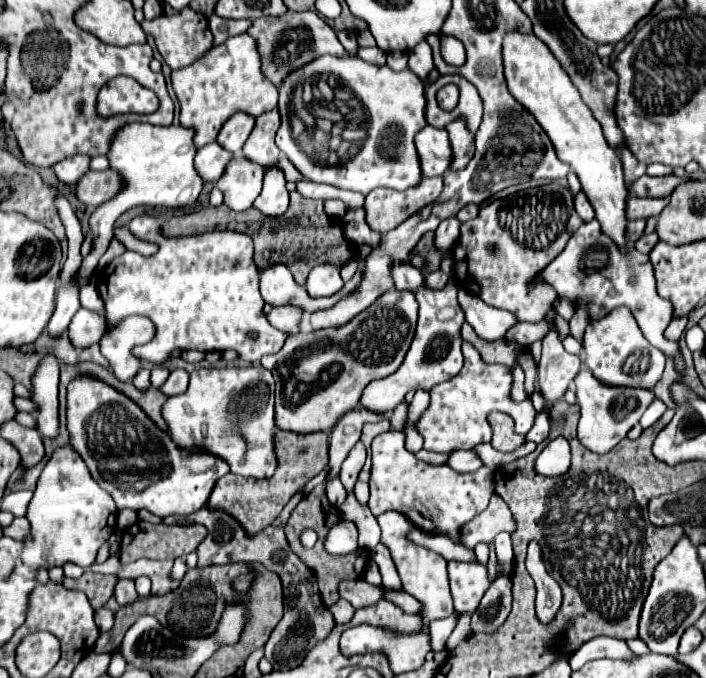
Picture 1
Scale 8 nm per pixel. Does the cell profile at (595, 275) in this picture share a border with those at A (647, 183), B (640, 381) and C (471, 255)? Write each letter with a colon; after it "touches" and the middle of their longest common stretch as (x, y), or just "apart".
A: apart
B: touches (636, 323)
C: touches (548, 264)

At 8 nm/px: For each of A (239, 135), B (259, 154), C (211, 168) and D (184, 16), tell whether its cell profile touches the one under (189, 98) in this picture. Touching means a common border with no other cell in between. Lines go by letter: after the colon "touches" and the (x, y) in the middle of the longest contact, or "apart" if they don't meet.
A: touches (232, 115)
B: touches (266, 112)
C: touches (206, 144)
D: touches (193, 61)

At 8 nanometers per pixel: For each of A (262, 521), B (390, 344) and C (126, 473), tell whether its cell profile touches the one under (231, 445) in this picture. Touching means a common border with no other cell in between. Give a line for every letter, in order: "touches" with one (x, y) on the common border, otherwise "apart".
A: touches (266, 476)
B: touches (274, 393)
C: touches (216, 455)

